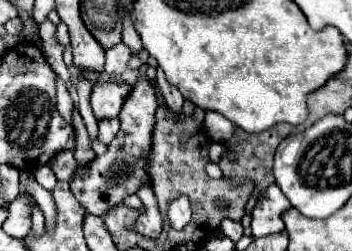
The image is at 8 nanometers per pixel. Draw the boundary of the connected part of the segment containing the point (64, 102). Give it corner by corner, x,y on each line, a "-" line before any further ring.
57,76
57,97
56,97
56,108
65,121
69,124
72,123
73,108
74,104
68,92
67,86
64,84
62,79

